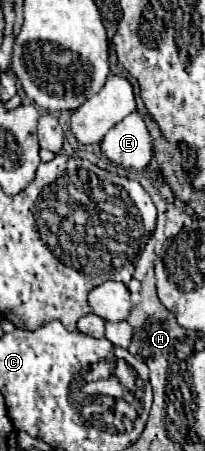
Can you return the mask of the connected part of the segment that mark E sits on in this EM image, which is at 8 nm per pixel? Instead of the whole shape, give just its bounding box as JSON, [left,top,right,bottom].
[101,111,153,171]

